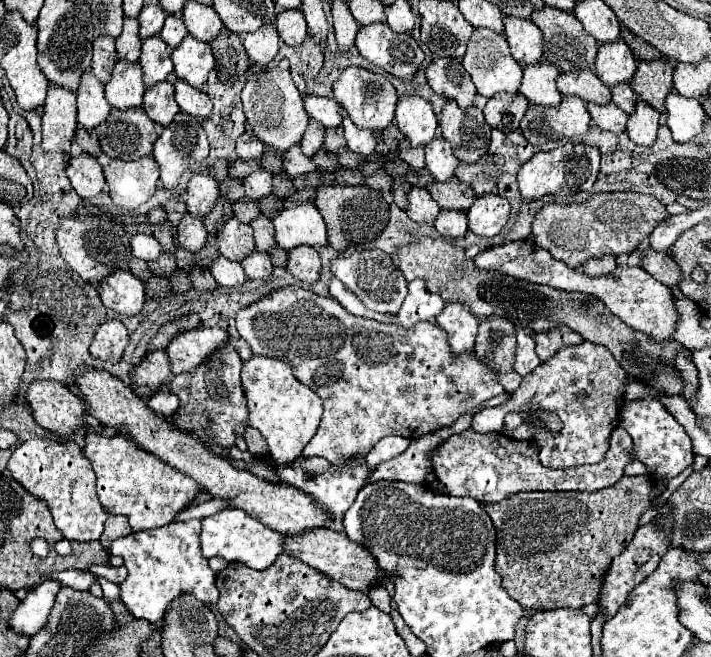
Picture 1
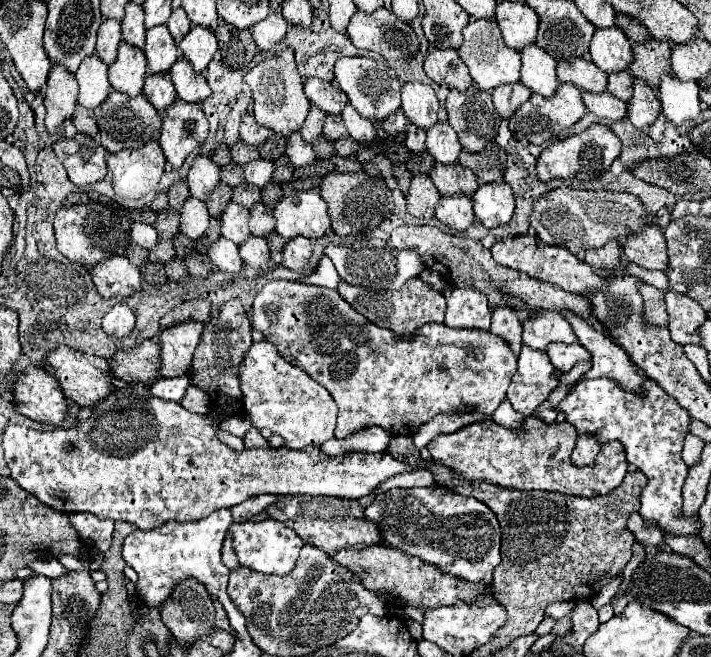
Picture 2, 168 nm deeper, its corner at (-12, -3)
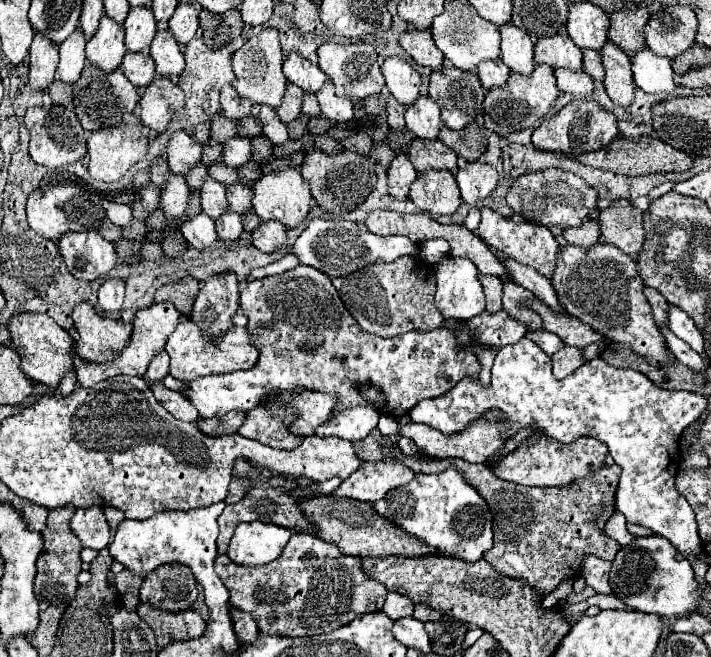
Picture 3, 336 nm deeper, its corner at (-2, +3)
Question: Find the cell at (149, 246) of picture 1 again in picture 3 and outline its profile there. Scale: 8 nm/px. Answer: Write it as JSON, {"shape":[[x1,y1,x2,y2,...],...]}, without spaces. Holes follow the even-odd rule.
{"shape":[[109,202,109,204,105,206,105,214,107,214,107,218,109,218,113,224,117,224,117,226,127,226,127,224,133,220,131,208,129,208,127,204]]}

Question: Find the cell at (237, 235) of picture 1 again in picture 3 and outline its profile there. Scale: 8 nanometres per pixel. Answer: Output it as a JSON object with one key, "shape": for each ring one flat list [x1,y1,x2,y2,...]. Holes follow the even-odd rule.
{"shape":[[207,176,207,180,203,180,201,184,201,208,213,218,217,220,223,212,227,212,227,198,225,198,225,186,217,180,213,180,211,176]]}

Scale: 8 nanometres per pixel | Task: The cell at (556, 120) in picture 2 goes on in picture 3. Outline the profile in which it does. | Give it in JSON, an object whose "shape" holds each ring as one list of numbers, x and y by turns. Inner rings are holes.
{"shape":[[537,64,535,70,531,72,531,76,511,72,511,76,507,78,507,84,503,88,493,88,485,94,485,100,483,100,485,128,489,128,497,134,509,134,509,132,523,130,523,128,527,128,527,116,531,114,535,120,543,118,551,110,557,96,559,96,559,88,555,84,551,66]]}

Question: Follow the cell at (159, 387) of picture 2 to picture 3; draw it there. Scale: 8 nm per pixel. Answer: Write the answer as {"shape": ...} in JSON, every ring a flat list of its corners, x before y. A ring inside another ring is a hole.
{"shape":[[163,350,163,352,159,352,159,354,155,356,155,360,151,360,149,370,145,372,143,378,145,378,147,382,155,382,155,380,163,380,167,374,169,374,169,356,167,356,167,352]]}

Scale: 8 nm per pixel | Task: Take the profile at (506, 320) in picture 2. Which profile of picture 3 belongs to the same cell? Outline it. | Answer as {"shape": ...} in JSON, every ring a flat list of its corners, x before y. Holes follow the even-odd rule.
{"shape":[[477,274,477,276,479,276,479,282,483,284,483,292,487,298,487,312,493,314,503,310,503,304,501,304,503,280,499,280,499,276,485,276,485,274]]}

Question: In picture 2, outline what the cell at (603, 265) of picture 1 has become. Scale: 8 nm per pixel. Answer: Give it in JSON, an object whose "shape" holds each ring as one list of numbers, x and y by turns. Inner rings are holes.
{"shape":[[611,240,599,250,587,250,585,262,595,270,613,270,621,262,621,246,617,240]]}

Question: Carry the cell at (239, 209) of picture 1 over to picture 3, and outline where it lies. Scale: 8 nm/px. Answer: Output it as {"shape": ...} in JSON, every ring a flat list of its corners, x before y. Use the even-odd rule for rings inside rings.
{"shape":[[215,162,209,166,209,176,215,178,217,182,229,186,229,184,235,184,239,178,237,178,237,170,235,168,227,168,223,162]]}

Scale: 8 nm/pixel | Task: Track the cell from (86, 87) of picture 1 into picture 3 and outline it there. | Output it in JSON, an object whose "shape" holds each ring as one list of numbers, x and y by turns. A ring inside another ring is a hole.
{"shape":[[77,28,71,36,67,36,67,40,63,40,63,44,59,44,57,74,67,84,77,82,81,76,81,70,85,66,85,42,87,40,81,28]]}

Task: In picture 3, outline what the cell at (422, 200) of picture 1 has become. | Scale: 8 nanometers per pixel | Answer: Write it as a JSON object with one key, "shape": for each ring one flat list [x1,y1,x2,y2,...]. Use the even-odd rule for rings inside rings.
{"shape":[[397,154,387,170,389,196,395,200,409,200,409,186,417,178,411,160,405,154]]}

